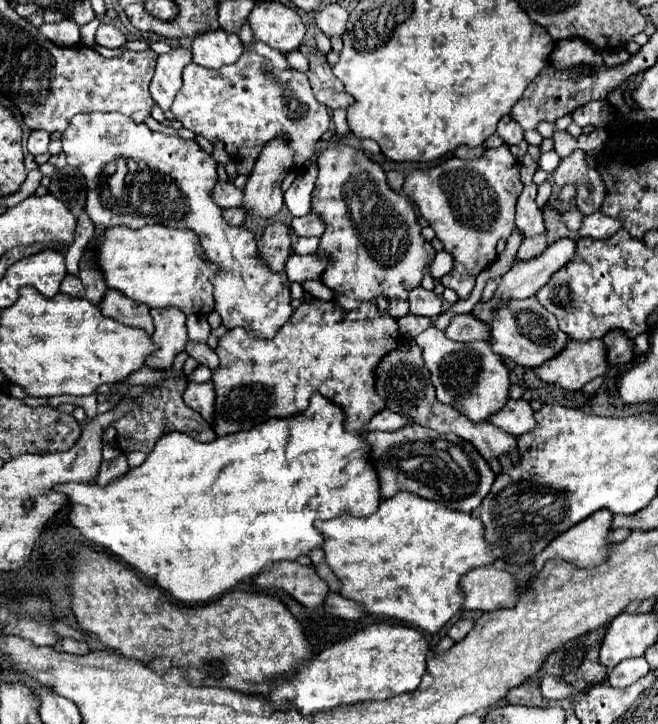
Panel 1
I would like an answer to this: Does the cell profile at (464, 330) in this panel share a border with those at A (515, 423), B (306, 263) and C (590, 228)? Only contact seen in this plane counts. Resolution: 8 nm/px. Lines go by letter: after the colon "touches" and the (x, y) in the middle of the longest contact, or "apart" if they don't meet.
A: apart
B: apart
C: apart

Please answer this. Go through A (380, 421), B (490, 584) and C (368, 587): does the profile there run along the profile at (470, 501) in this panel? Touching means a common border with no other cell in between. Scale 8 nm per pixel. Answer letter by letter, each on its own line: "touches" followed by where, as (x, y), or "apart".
A: touches (389, 431)
B: apart
C: touches (430, 500)

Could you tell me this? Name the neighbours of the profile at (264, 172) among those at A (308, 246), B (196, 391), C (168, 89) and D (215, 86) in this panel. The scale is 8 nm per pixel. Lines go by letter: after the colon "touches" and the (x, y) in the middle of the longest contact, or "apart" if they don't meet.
A: apart
B: apart
C: apart
D: touches (288, 144)

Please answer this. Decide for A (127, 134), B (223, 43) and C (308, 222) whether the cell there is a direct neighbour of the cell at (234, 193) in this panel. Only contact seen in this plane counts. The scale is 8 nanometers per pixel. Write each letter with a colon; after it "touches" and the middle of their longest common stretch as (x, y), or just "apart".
A: touches (212, 197)
B: apart
C: apart

